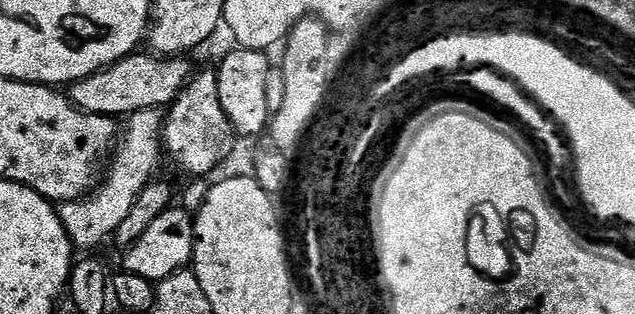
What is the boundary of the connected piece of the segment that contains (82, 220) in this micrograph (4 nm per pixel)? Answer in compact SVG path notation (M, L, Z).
M157 108L135 112L129 117L127 124L130 125L121 133L120 143L109 161L110 173L107 176L105 173L101 183L85 198L65 201L57 209L60 222L75 249L100 247L105 240L113 237L120 222L128 218L128 210L132 210L136 198L146 189L146 185L155 179L154 171L157 170L158 163L164 160L163 123L163 113Z

